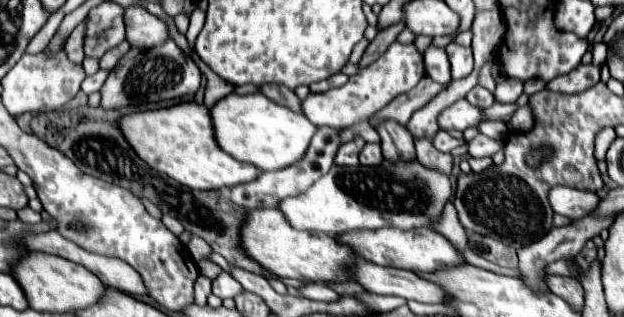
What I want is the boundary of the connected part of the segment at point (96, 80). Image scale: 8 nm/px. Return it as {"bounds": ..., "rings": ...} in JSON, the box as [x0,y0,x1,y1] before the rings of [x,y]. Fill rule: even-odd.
{"bounds":[82,69,108,95],"rings":[[[98,69],[94,75],[90,75],[90,77],[86,77],[86,79],[82,81],[82,91],[84,91],[86,95],[90,95],[90,93],[94,93],[94,91],[100,91],[102,83],[106,81],[106,75],[108,75],[106,69]]]}

